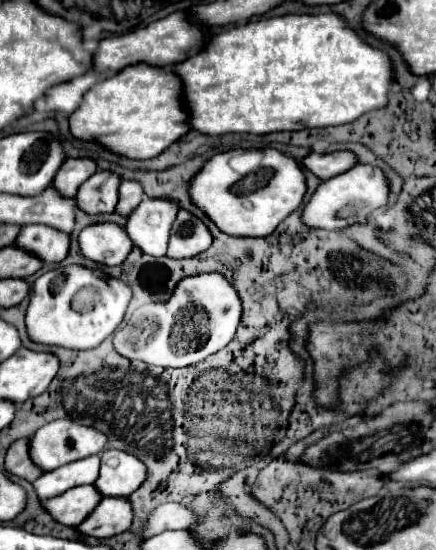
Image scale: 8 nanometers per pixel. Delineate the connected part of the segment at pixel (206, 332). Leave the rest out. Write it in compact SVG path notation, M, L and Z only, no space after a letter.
M221 274L183 278L167 302L137 308L131 320L115 332L113 348L127 360L139 360L161 368L185 368L225 348L237 332L241 300Z

